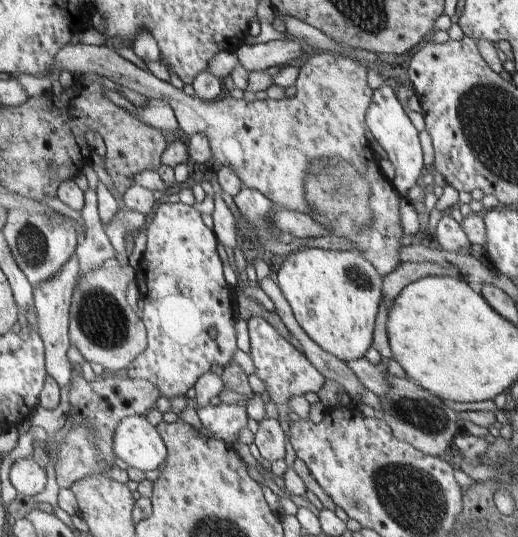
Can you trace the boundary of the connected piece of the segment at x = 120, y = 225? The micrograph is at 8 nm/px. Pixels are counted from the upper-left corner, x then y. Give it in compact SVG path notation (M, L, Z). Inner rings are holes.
M126 204L123 209L116 212L110 223L104 228L105 233L109 236L109 241L115 246L115 250L118 250L119 256L116 257L123 266L129 264L127 234L143 231L148 224L145 220L144 213L133 210Z

